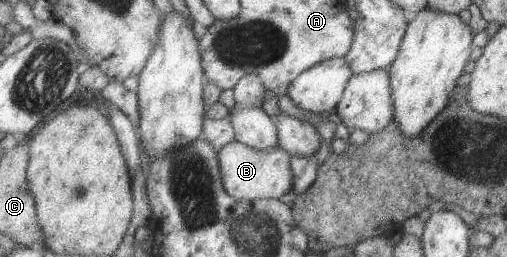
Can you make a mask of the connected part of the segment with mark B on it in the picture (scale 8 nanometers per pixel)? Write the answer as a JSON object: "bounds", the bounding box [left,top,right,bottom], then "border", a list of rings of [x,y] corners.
{"bounds":[220,141,297,200],"border":[[[235,141],[220,151],[220,159],[228,193],[238,200],[279,199],[285,194],[295,192],[297,177],[293,167],[294,156],[281,145],[262,151]]]}

